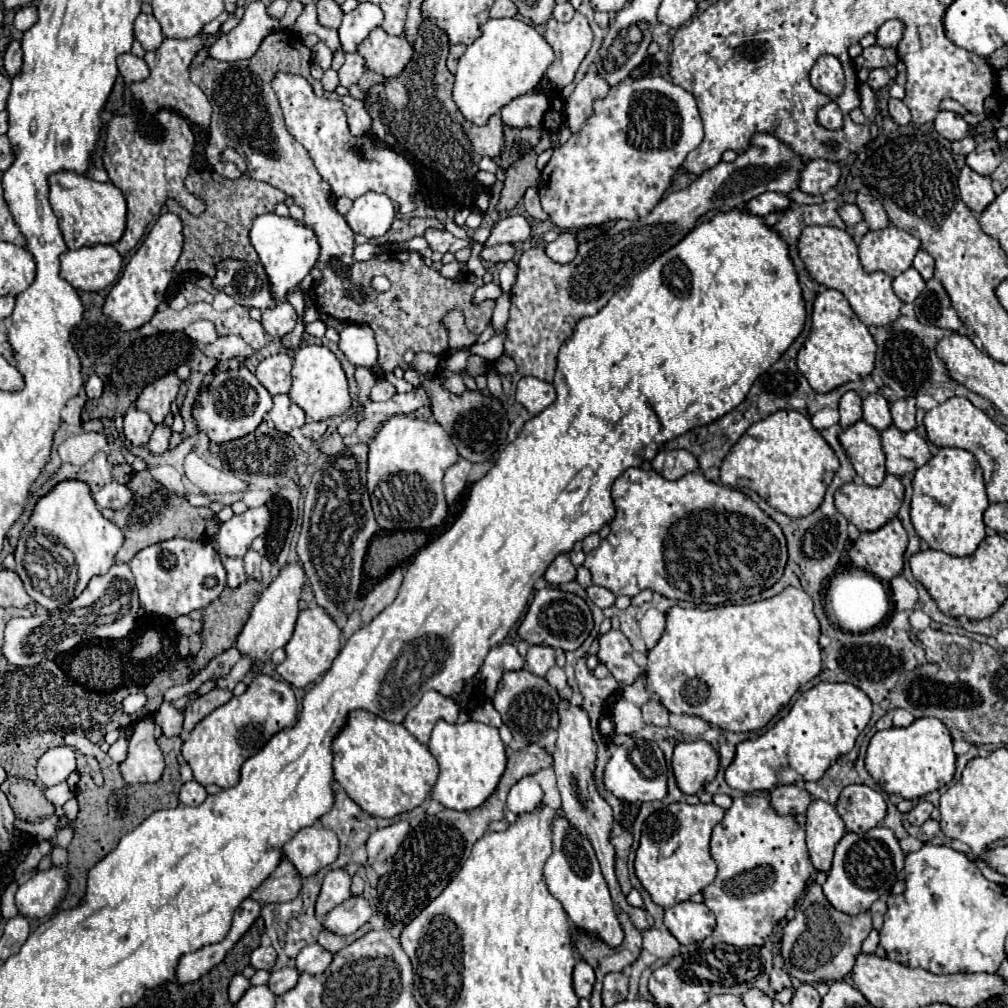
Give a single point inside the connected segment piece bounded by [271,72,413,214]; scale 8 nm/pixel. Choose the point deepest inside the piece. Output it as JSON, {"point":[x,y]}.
{"point":[352,167]}

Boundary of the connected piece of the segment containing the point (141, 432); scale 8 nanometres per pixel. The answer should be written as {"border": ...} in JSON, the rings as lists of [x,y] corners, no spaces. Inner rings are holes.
{"border":[[[131,406],[127,410],[127,414],[123,416],[123,436],[133,446],[145,446],[151,438],[153,428],[155,428],[155,424],[151,422],[149,414],[137,410],[135,406]]]}

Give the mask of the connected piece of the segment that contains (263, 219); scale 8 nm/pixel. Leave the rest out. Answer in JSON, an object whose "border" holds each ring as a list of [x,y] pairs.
{"border":[[[263,214],[255,218],[251,228],[251,244],[269,276],[269,292],[275,300],[283,300],[293,288],[297,288],[319,258],[319,244],[313,230],[293,218],[281,218],[277,214]]]}

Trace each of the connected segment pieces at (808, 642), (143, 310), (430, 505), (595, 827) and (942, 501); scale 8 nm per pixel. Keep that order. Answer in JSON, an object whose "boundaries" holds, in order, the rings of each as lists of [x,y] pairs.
{"boundaries":[[[[785,588],[781,590],[777,596],[767,598],[767,600],[759,600],[753,604],[731,604],[731,606],[719,606],[719,608],[711,608],[711,610],[699,610],[699,608],[681,608],[681,606],[673,606],[667,614],[665,614],[665,632],[659,638],[659,642],[647,652],[647,672],[645,672],[645,688],[655,694],[659,698],[659,702],[673,714],[693,714],[703,718],[705,722],[719,726],[723,730],[731,730],[731,732],[753,732],[753,730],[761,730],[775,714],[779,714],[779,710],[783,706],[789,704],[789,700],[793,698],[793,694],[799,690],[799,686],[803,686],[805,682],[809,682],[811,678],[815,678],[821,672],[821,650],[819,650],[819,620],[813,614],[813,600],[809,594],[805,594],[799,588]]],[[[171,212],[159,216],[155,226],[145,236],[143,244],[137,248],[137,252],[127,262],[117,284],[113,284],[109,294],[105,296],[103,314],[111,318],[121,330],[135,330],[147,324],[153,318],[155,308],[163,302],[165,290],[173,278],[173,266],[179,260],[181,248],[183,248],[181,220]]],[[[391,416],[369,442],[367,490],[377,524],[383,530],[427,530],[447,516],[443,472],[459,460],[457,448],[437,422],[415,416]]],[[[561,700],[559,716],[561,716],[561,722],[559,722],[559,730],[557,730],[559,732],[557,746],[555,746],[555,752],[553,752],[553,768],[555,768],[555,774],[557,774],[557,786],[559,786],[559,792],[561,792],[561,798],[563,798],[563,814],[569,816],[569,822],[581,834],[589,836],[589,840],[591,840],[591,844],[597,852],[597,858],[599,858],[599,864],[601,864],[601,870],[603,870],[603,876],[605,876],[605,882],[609,886],[613,902],[629,916],[629,920],[635,924],[635,928],[639,932],[645,932],[653,926],[651,916],[643,908],[633,908],[633,906],[627,904],[625,894],[621,892],[621,888],[617,884],[617,878],[615,878],[615,852],[613,852],[613,846],[609,842],[613,812],[611,812],[611,806],[599,796],[599,792],[595,788],[595,782],[593,782],[595,742],[593,742],[593,736],[591,736],[589,716],[579,706],[571,706],[567,700]]],[[[939,448],[935,456],[915,470],[913,498],[911,498],[911,524],[929,548],[941,550],[951,556],[969,556],[985,538],[983,512],[989,506],[983,472],[977,458],[961,448]]]]}

